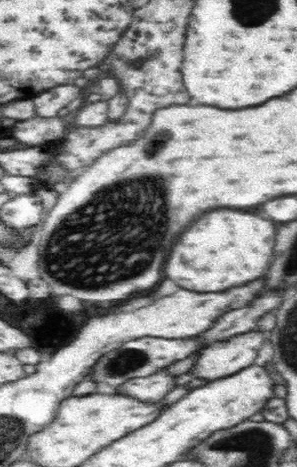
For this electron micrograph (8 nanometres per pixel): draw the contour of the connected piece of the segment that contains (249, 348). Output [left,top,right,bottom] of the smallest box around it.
[188,329,262,384]

